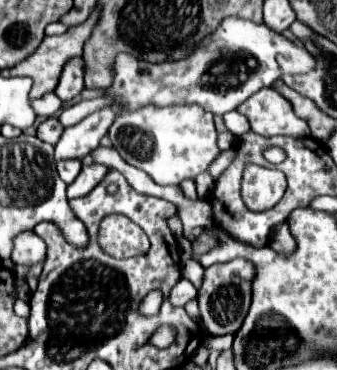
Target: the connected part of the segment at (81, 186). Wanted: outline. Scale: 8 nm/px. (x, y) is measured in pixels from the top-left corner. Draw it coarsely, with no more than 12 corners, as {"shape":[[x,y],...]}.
{"shape":[[82,165],[68,185],[68,199],[84,197],[108,173],[106,165]]}

